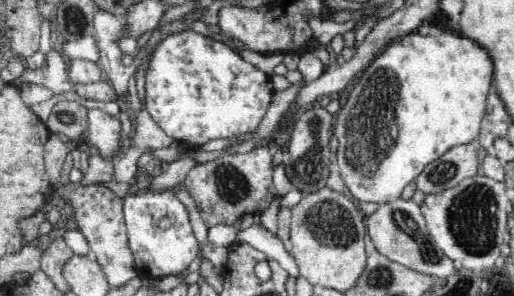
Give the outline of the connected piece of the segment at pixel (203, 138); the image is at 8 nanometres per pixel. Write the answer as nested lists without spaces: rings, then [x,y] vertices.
[[[172,34],[159,43],[150,62],[145,78],[145,104],[153,120],[167,135],[178,143],[201,146],[215,138],[227,138],[253,132],[274,95],[270,74],[262,72],[233,52],[227,42],[213,40],[203,34]]]

